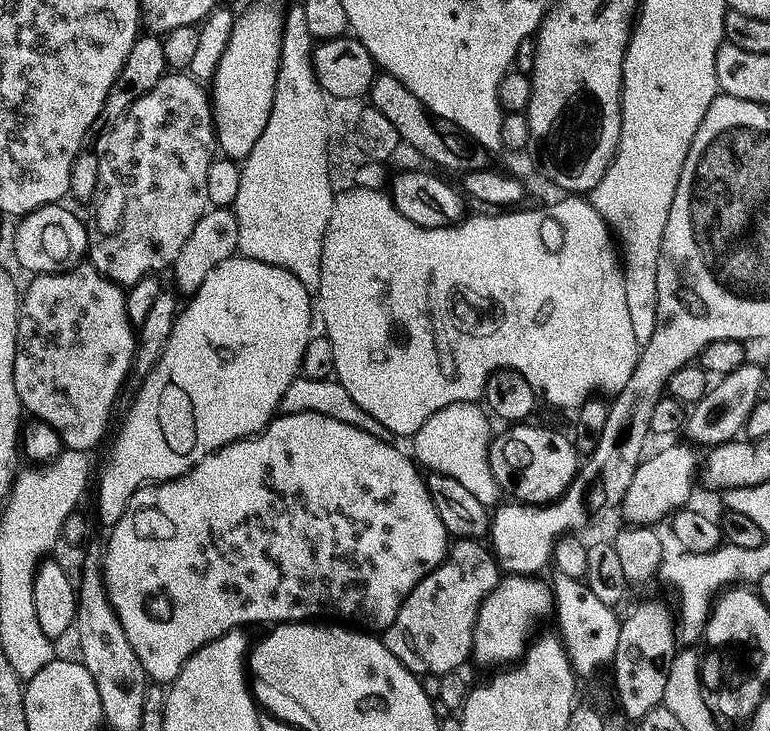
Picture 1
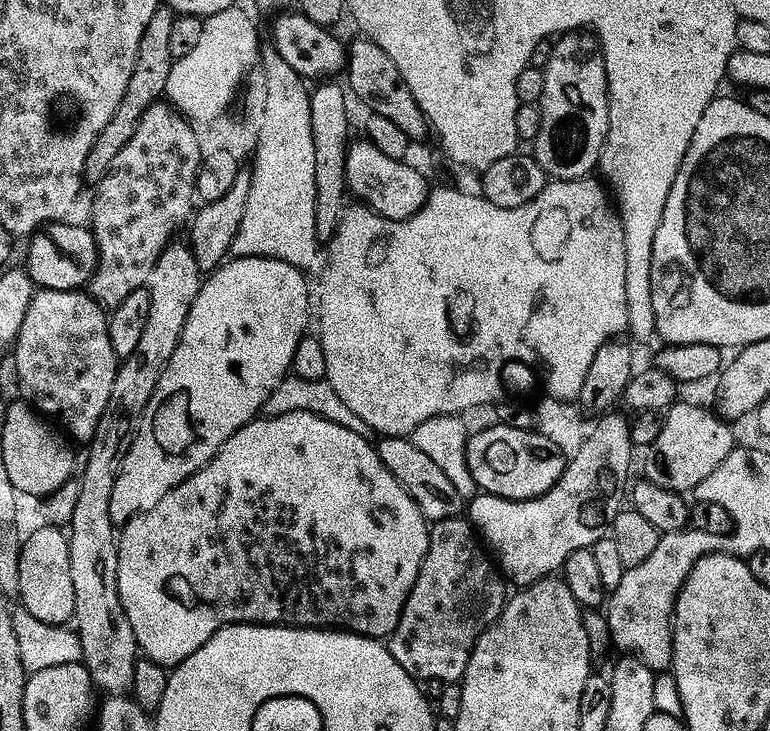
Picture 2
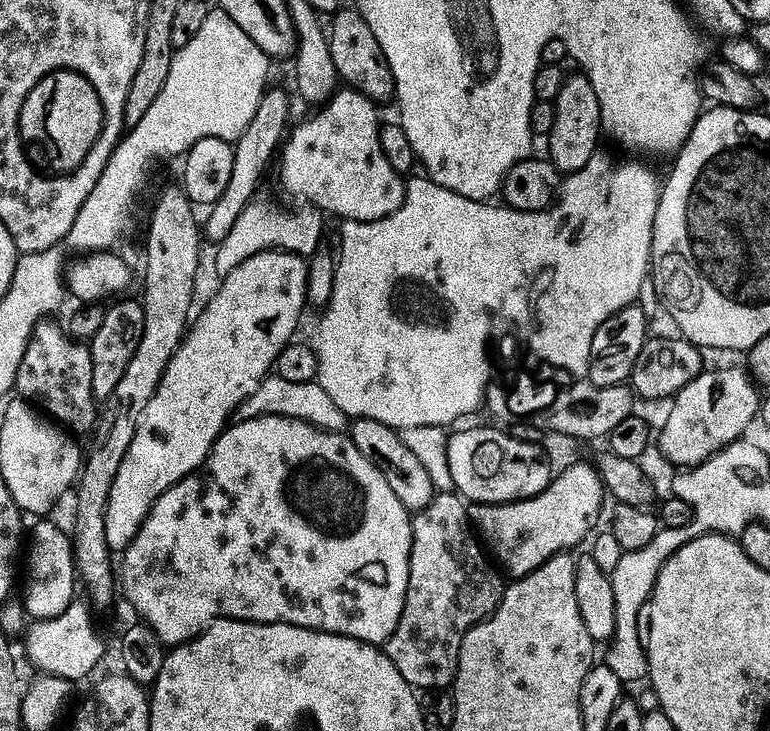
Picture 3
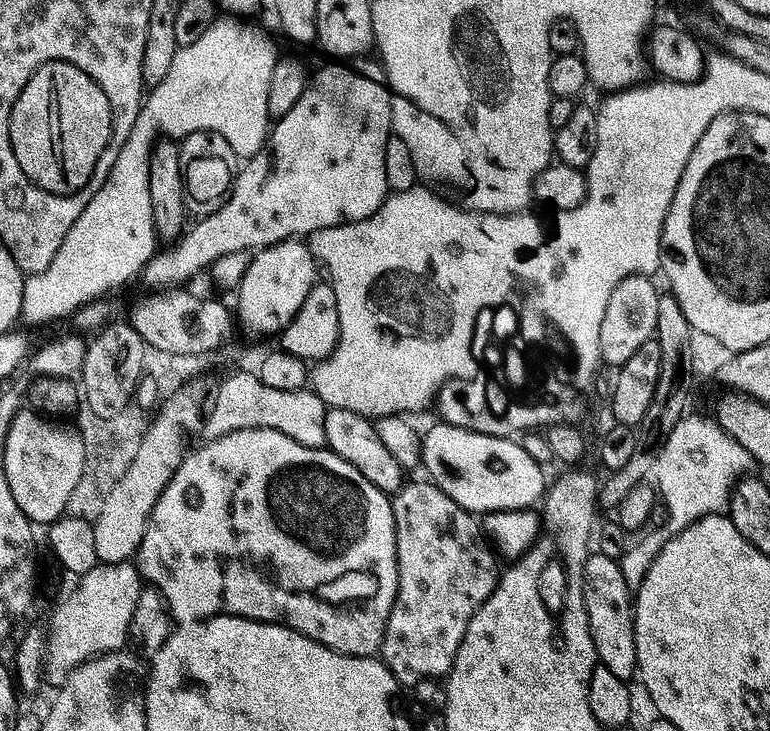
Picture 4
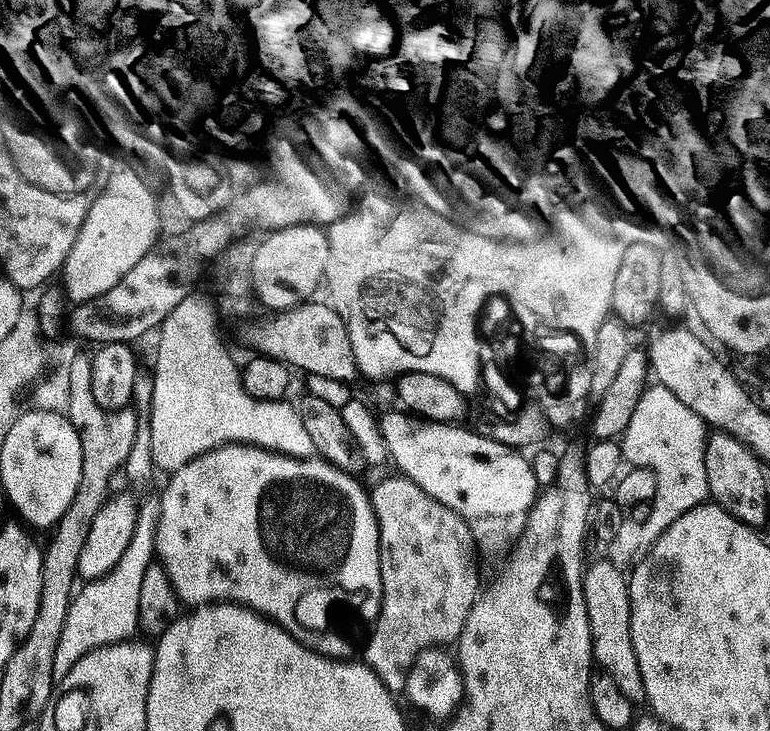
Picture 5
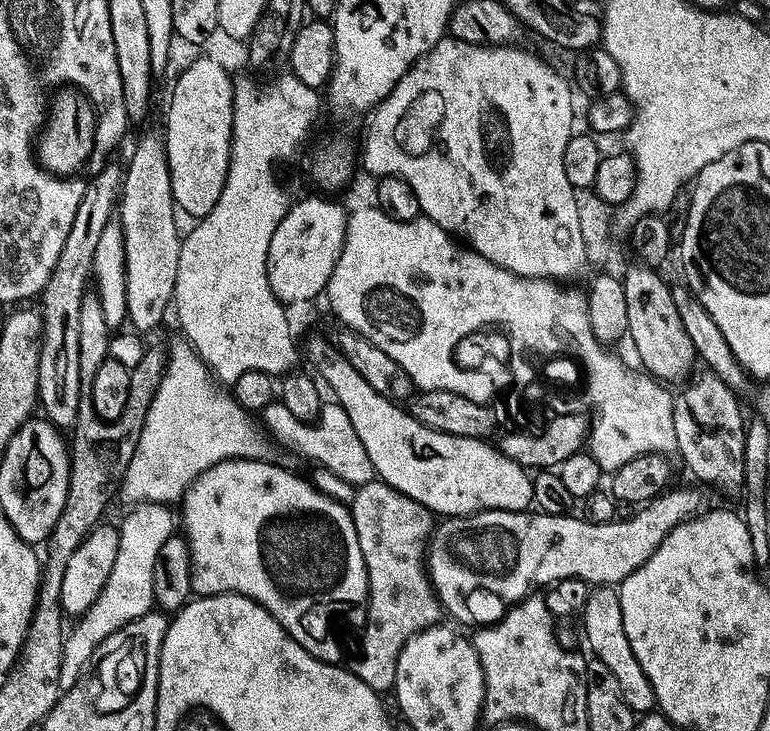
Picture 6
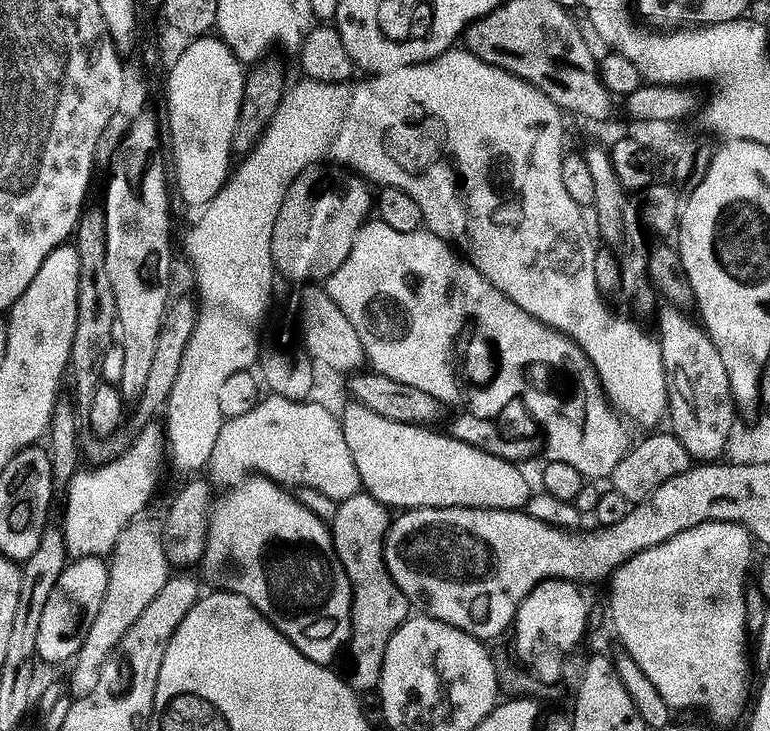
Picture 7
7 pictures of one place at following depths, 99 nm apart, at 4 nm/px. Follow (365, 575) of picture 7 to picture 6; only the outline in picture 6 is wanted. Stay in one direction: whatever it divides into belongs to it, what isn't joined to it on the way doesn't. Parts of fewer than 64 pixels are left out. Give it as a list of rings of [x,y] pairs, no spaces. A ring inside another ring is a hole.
[[[377,478],[371,484],[362,484],[355,489],[356,497],[350,500],[350,511],[354,518],[354,526],[358,530],[358,542],[362,546],[362,558],[366,558],[366,570],[368,571],[368,603],[366,605],[366,613],[368,612],[368,625],[364,628],[364,657],[360,660],[360,665],[354,668],[357,676],[362,682],[366,682],[366,686],[370,686],[370,690],[381,694],[391,693],[396,687],[396,670],[398,668],[398,658],[402,654],[402,650],[410,642],[410,638],[414,638],[420,632],[424,632],[428,628],[435,628],[441,623],[442,609],[440,607],[440,599],[436,597],[436,591],[432,589],[432,582],[428,579],[426,571],[426,545],[429,543],[430,537],[434,531],[434,513],[426,506],[422,506],[418,502],[414,502],[414,498],[406,498],[406,494],[402,494],[398,490],[394,490],[390,485],[385,484],[383,480]]]

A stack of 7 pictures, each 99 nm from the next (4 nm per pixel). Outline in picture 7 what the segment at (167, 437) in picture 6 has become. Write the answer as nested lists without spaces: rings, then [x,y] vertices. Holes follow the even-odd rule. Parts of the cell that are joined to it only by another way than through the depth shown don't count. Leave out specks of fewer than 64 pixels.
[[[152,424],[133,442],[129,456],[97,472],[80,470],[66,488],[68,509],[64,512],[62,527],[69,557],[111,557],[118,538],[128,529],[128,525],[147,513],[144,511],[156,496],[156,487],[160,484],[160,467],[163,464],[166,464],[166,432],[161,425],[159,428]]]

